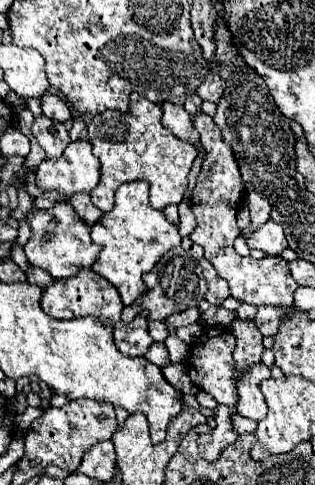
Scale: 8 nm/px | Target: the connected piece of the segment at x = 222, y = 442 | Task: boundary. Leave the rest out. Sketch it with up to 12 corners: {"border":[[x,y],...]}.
{"border":[[217,406],[217,426],[199,434],[199,454],[219,456],[237,440],[235,406]]}

